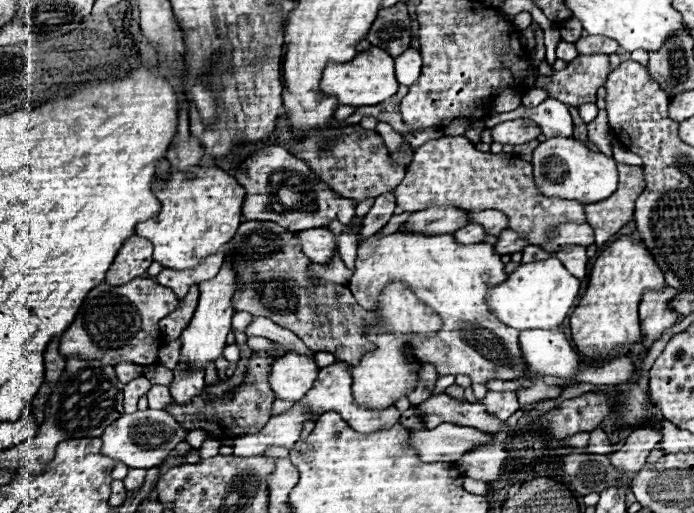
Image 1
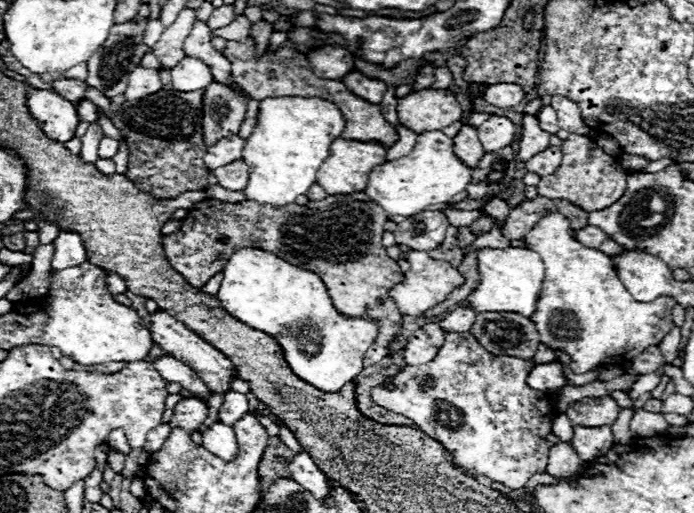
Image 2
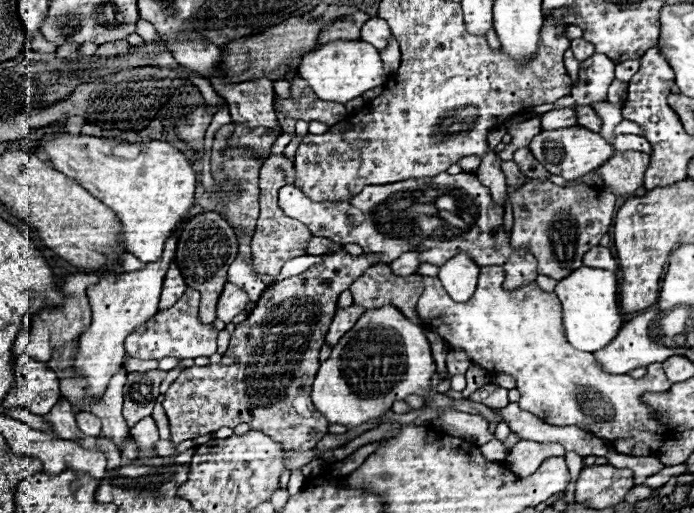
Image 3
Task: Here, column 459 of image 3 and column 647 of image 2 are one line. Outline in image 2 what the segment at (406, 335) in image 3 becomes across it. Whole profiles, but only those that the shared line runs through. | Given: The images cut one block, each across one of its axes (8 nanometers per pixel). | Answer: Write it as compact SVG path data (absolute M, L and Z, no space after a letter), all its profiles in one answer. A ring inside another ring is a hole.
M640 408L640 410L634 412L634 416L632 416L630 430L632 430L636 436L650 438L650 436L654 436L654 434L666 432L666 430L668 430L668 422L664 420L662 414L646 412L644 408Z

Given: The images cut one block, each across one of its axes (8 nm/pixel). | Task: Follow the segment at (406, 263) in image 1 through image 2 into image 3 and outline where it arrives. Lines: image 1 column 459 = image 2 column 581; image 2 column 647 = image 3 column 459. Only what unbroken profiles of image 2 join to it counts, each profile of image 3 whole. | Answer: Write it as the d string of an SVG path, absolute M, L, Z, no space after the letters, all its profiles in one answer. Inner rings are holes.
M498 266L480 268L478 288L468 302L454 302L446 290L442 288L438 278L424 276L424 294L418 300L418 316L426 330L436 332L450 348L460 348L468 354L468 358L482 366L484 370L504 372L516 378L520 392L520 408L540 416L544 422L554 426L578 426L596 438L608 440L618 454L630 456L650 456L658 454L664 436L668 438L668 428L654 420L652 410L640 402L645 392L664 392L672 386L672 382L662 372L662 364L650 364L644 378L614 376L600 370L594 356L590 352L580 352L572 348L564 338L562 328L562 308L560 300L554 292L544 292L536 286L536 282L522 286L520 290L506 292L502 288L504 272Z

